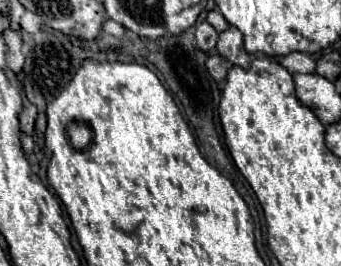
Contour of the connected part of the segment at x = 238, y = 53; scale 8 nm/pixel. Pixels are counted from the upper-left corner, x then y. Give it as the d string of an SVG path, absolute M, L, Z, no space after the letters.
M229 27L227 31L223 31L219 35L219 43L217 43L217 51L219 55L223 55L227 61L231 61L233 65L239 65L243 69L249 67L251 59L249 59L249 53L245 51L243 47L243 35L239 29L235 27Z

